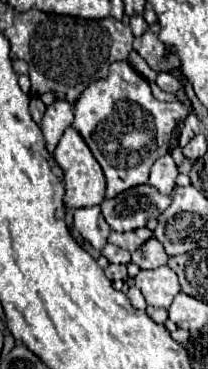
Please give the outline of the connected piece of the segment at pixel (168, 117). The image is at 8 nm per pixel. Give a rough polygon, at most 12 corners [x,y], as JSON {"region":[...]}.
{"region":[[125,61],[89,85],[73,127],[107,199],[147,183],[189,105],[157,101]]}

